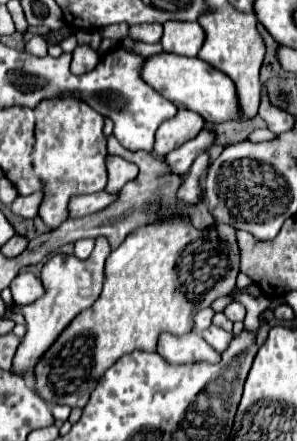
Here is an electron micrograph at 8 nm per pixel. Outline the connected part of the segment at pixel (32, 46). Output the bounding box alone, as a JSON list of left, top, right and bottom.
[23,35,47,57]

